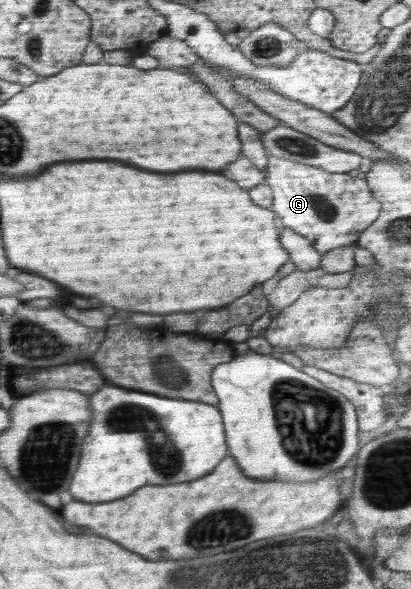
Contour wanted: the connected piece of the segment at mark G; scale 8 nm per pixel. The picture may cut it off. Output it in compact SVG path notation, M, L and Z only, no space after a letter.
M268 156L264 182L273 192L271 209L277 216L277 224L305 236L321 254L341 246L355 245L362 231L366 230L382 212L381 202L374 198L364 175L350 176L349 173L331 173L322 168L287 161L282 157Z

